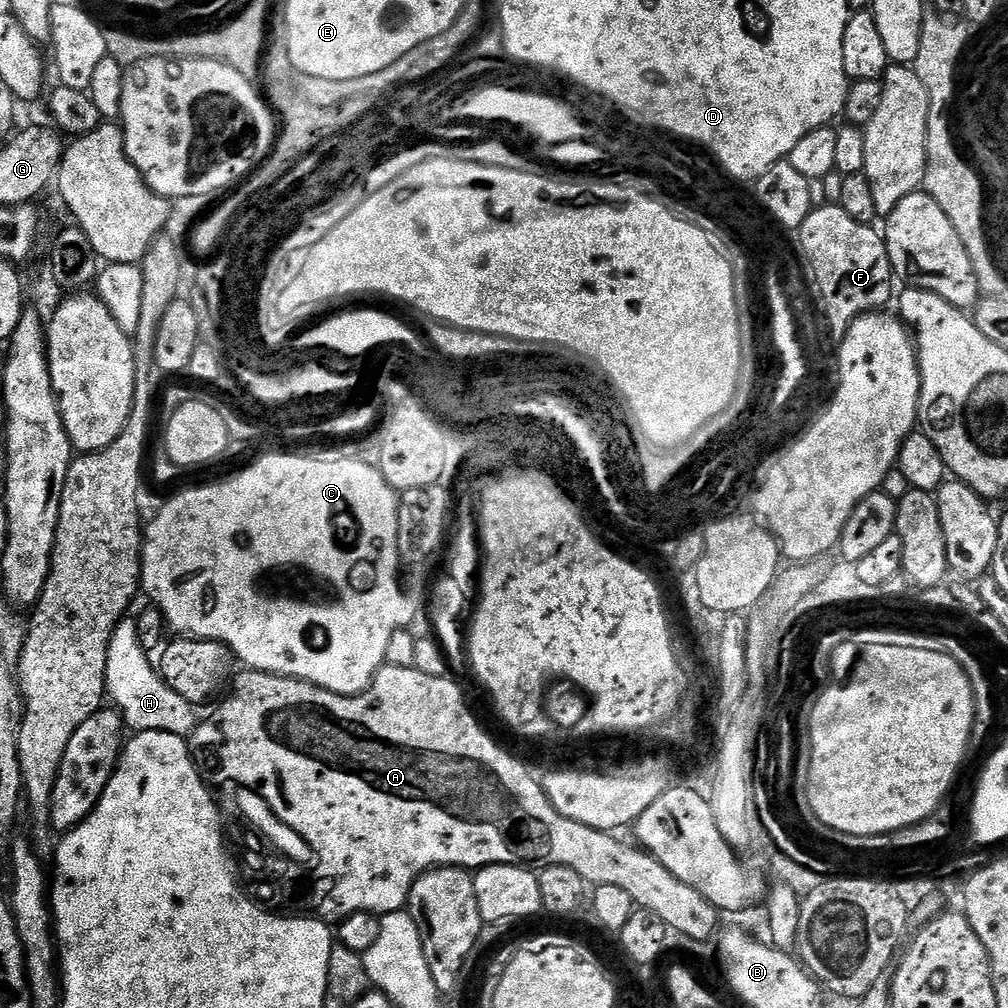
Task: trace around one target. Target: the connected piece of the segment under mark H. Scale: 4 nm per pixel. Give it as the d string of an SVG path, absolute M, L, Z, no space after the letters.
M146 658L108 659L106 692L111 703L118 709L120 719L133 733L169 732L175 736L187 737L198 723L197 709L186 698L182 698L181 694L176 694Z

